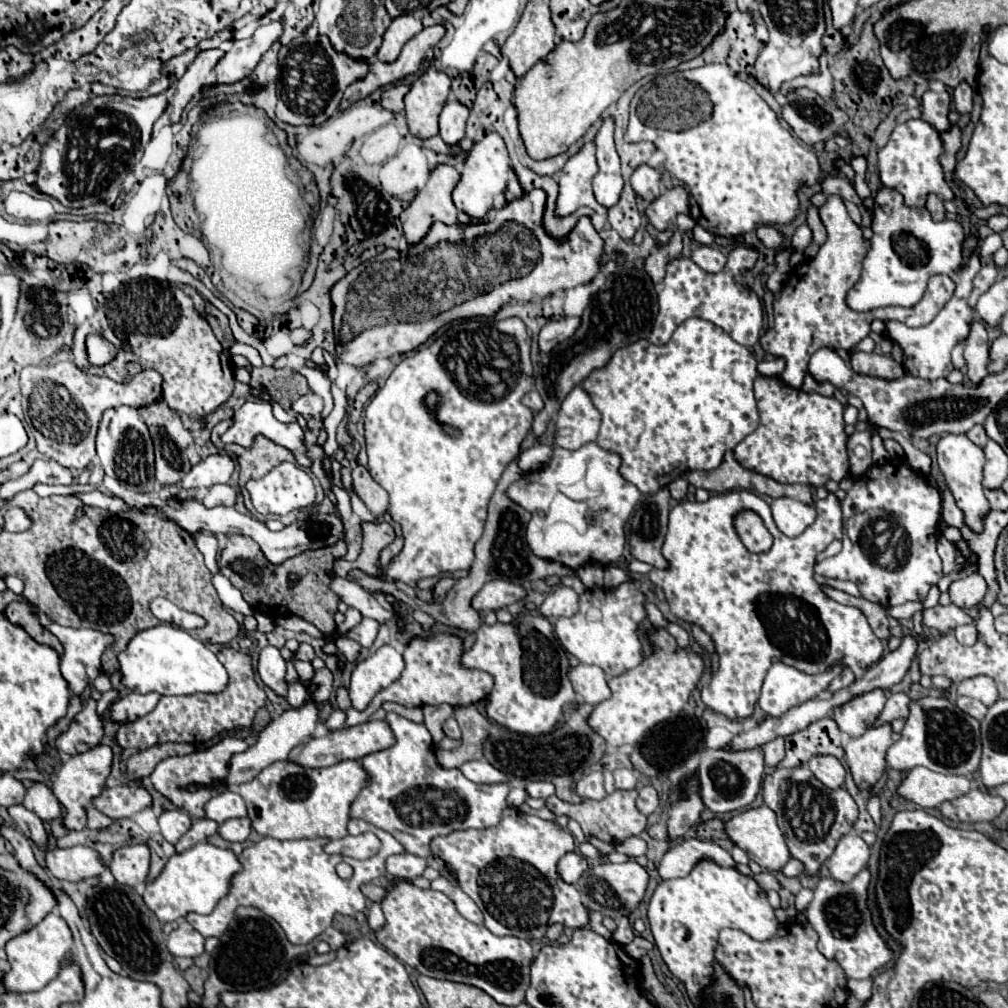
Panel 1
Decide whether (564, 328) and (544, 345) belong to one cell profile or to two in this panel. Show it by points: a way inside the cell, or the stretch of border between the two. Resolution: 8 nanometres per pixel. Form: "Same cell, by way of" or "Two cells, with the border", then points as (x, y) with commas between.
Same cell, by way of (542, 337)

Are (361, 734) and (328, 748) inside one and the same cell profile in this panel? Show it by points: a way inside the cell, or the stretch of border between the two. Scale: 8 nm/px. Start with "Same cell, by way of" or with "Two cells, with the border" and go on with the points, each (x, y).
Same cell, by way of (343, 739)

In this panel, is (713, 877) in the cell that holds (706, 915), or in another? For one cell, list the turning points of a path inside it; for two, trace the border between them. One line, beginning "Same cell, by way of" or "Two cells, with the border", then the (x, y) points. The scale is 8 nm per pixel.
Same cell, by way of (720, 895)

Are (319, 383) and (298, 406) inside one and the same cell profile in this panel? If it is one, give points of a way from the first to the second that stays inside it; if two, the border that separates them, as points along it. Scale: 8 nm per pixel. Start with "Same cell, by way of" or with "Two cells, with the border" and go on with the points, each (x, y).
Two cells, with the border (310, 392), (320, 395), (324, 401), (324, 409), (323, 411), (321, 411), (321, 414), (317, 418)

